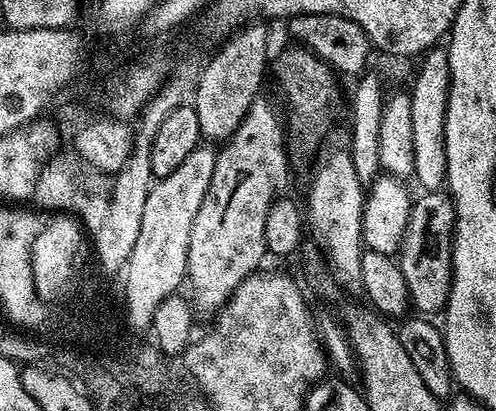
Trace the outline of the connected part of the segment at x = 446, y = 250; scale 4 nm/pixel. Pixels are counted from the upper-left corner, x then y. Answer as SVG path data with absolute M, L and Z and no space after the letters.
M421 192L412 203L410 223L402 235L398 264L406 279L411 308L420 315L443 314L452 286L452 236L456 212L447 192Z

